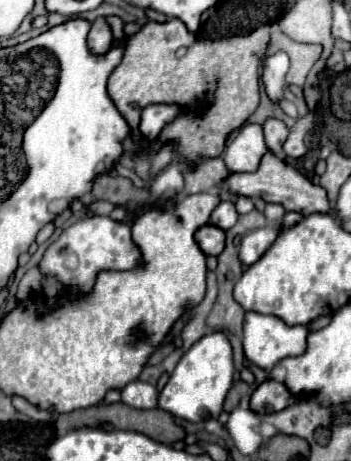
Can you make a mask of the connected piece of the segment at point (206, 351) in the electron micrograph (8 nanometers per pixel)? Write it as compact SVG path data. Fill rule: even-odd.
M223 331L209 333L201 337L177 363L175 371L169 377L169 383L163 387L159 395L159 407L173 417L187 419L193 423L205 421L209 417L219 417L223 411L223 401L227 397L227 391L233 385L233 347Z

